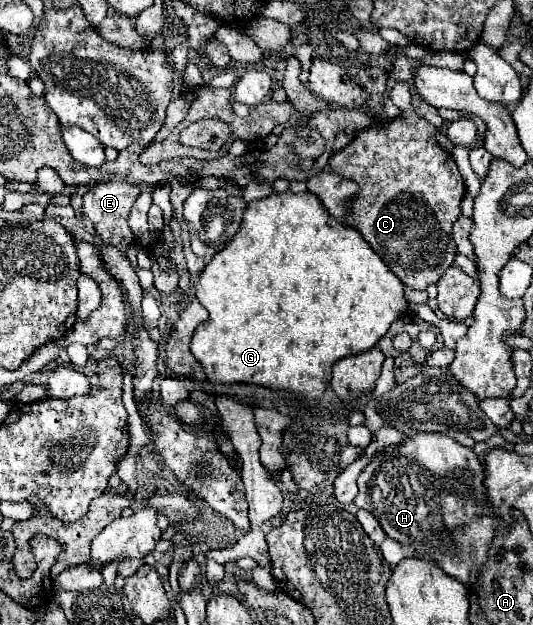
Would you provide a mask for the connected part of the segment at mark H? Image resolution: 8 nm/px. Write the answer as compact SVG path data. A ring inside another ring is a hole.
M414 433L408 441L402 441L394 451L374 457L358 477L360 493L354 499L356 507L368 509L380 521L384 533L408 547L428 561L434 561L448 575L460 583L474 585L480 567L488 559L488 549L494 539L494 513L484 499L484 467L470 447L464 447L440 433Z

